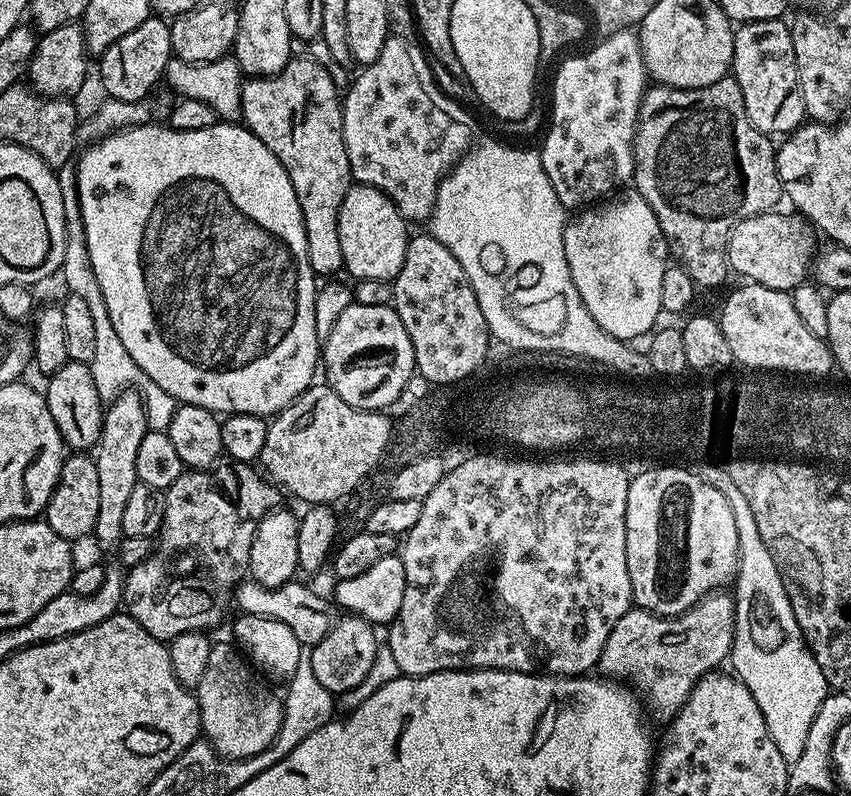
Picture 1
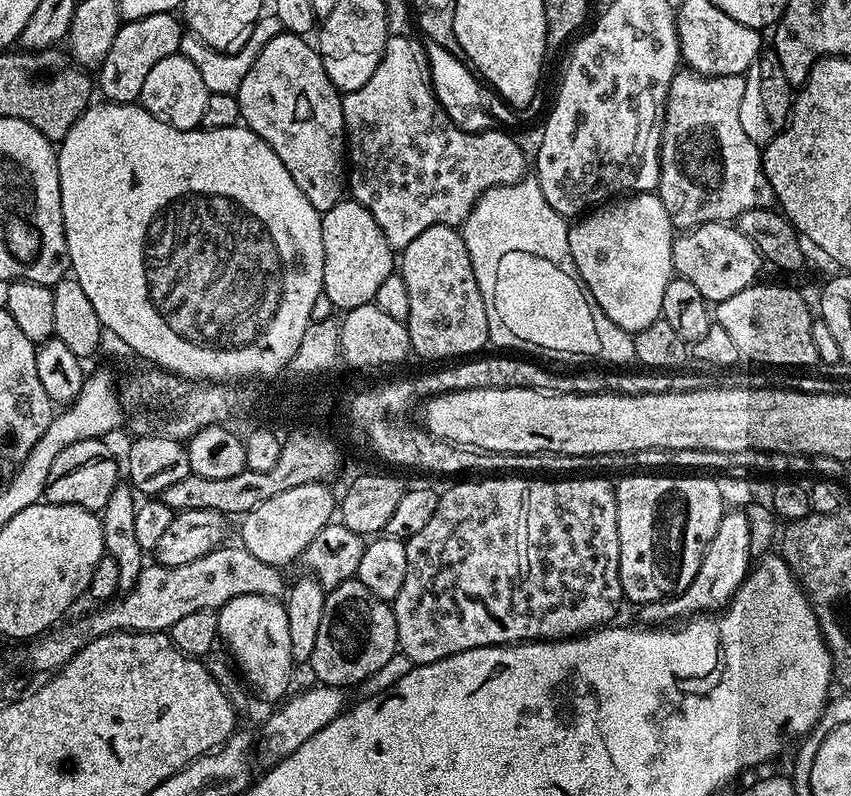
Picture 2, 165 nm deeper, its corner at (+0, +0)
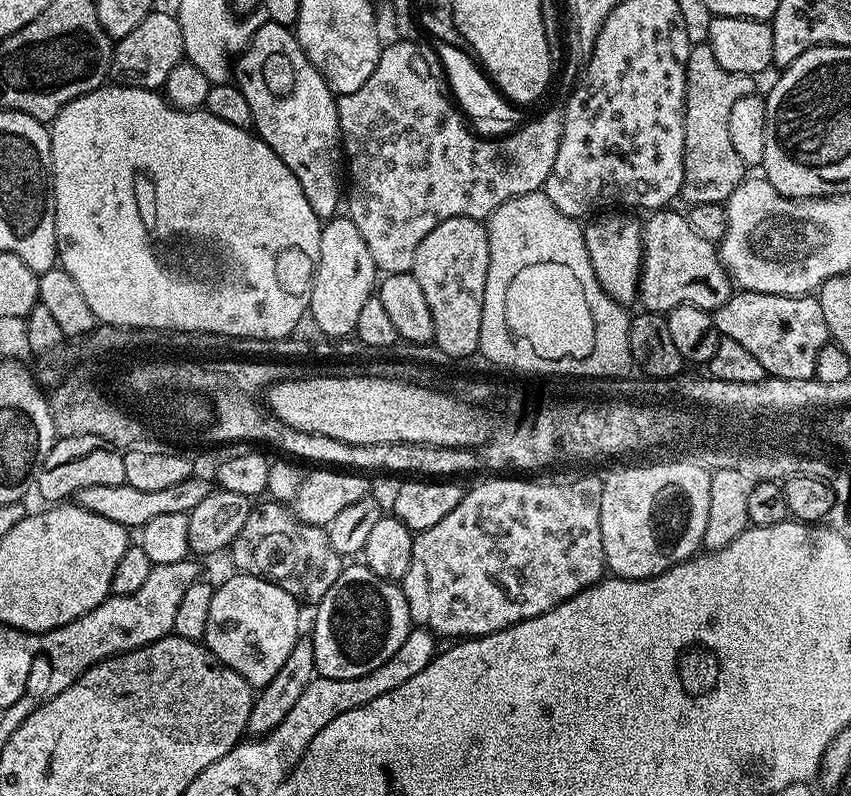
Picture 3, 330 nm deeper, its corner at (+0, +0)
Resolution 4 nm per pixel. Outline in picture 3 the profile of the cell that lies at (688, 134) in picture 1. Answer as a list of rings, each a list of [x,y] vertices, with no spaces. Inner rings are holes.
[[[693,43],[689,47],[684,107],[684,177],[679,195],[681,201],[685,200],[685,205],[724,204],[746,178],[746,165],[742,158],[738,158],[734,142],[730,142],[730,109],[734,107],[734,102],[738,102],[738,98],[753,95],[757,91],[756,83],[753,77],[746,74],[722,70],[722,66],[718,66],[718,58],[714,58],[714,50],[710,50],[708,43]]]

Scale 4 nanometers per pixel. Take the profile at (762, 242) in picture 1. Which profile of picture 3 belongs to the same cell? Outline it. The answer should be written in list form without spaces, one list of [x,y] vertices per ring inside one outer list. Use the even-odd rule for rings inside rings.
[[[656,210],[652,216],[642,224],[640,237],[644,247],[644,257],[640,263],[640,290],[639,303],[643,311],[667,314],[683,304],[698,306],[702,310],[715,313],[734,294],[734,285],[728,273],[724,271],[724,264],[720,261],[717,245],[713,241],[702,238],[690,226],[687,215],[681,212],[668,212],[672,210]]]

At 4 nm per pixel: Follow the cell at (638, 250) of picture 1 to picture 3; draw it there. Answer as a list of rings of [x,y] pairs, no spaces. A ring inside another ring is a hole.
[[[612,210],[589,219],[583,225],[586,254],[590,254],[590,266],[594,266],[594,274],[602,290],[606,290],[611,300],[617,300],[625,306],[637,303],[640,290],[640,263],[644,257],[640,237],[642,224],[639,219],[636,221],[632,216],[635,215],[624,210]]]

